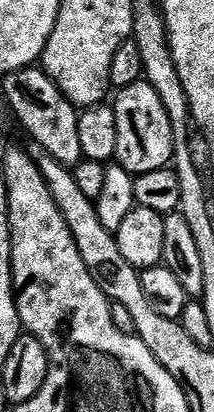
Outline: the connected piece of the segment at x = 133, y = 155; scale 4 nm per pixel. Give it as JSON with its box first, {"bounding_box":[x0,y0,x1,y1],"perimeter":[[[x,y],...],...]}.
{"bounding_box":[112,79,174,175],"perimeter":[[[143,79],[132,83],[126,89],[117,90],[116,96],[118,98],[112,101],[112,106],[115,111],[116,132],[119,135],[116,139],[117,164],[123,165],[131,175],[141,175],[167,168],[174,159],[174,136],[172,123],[168,119],[168,111],[158,92]]]}

